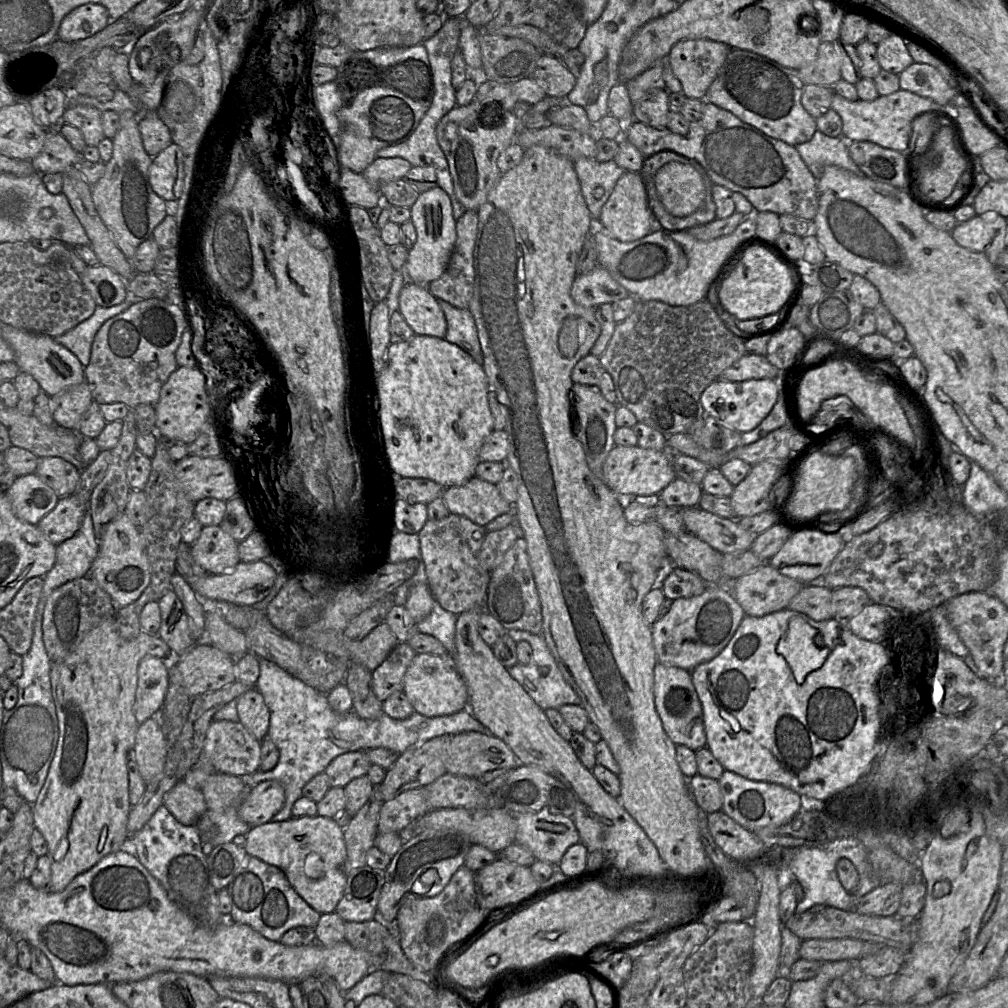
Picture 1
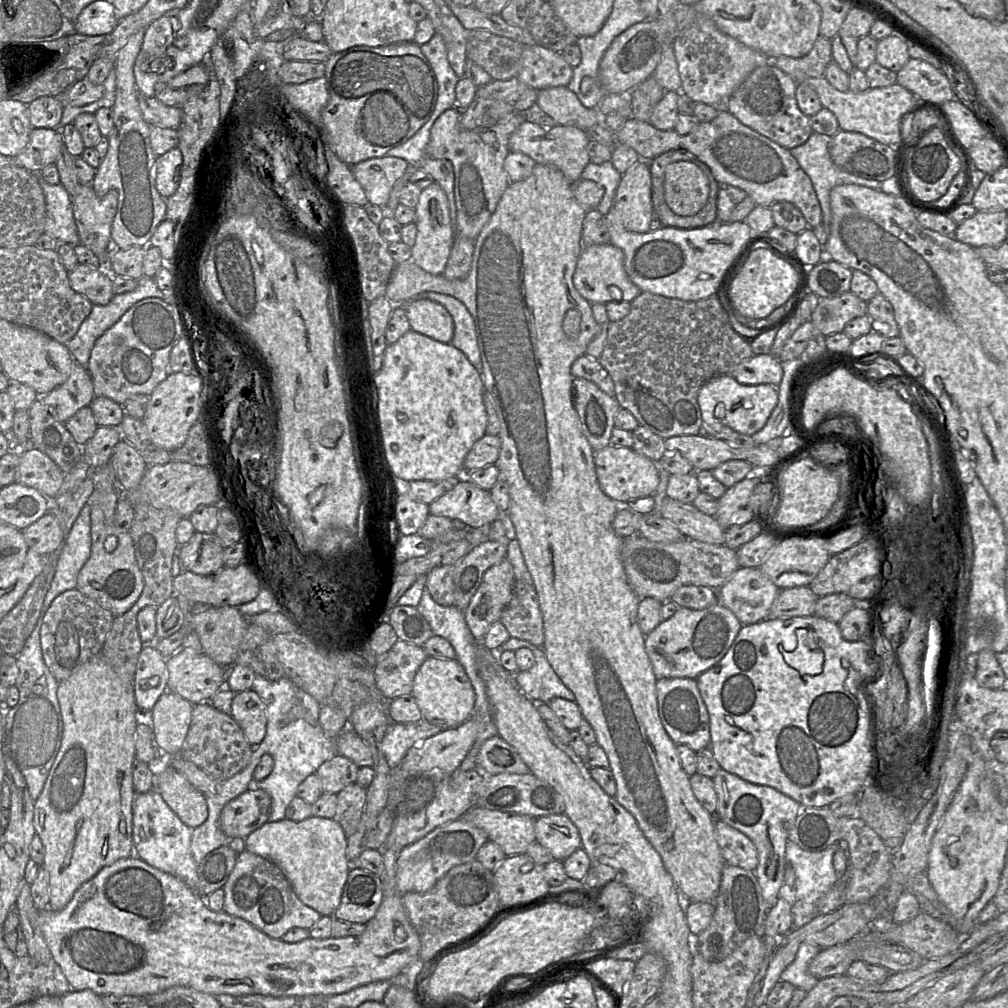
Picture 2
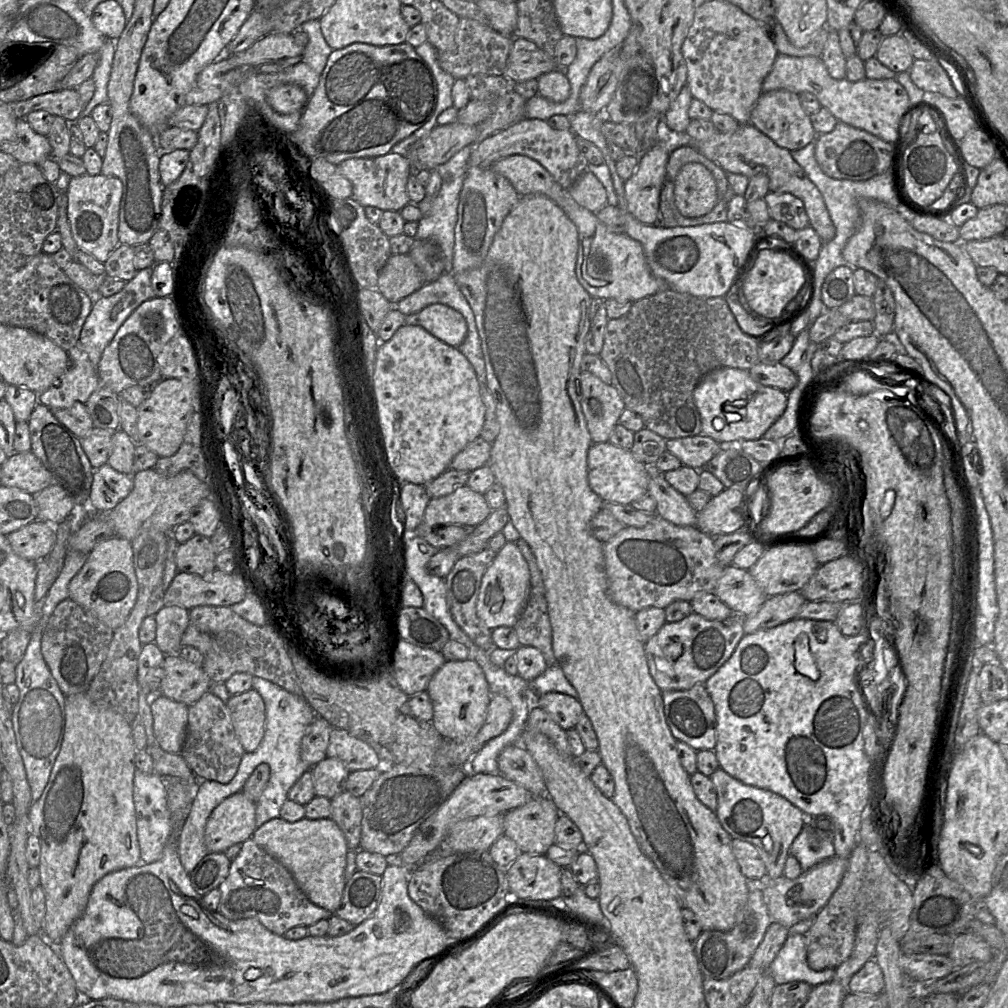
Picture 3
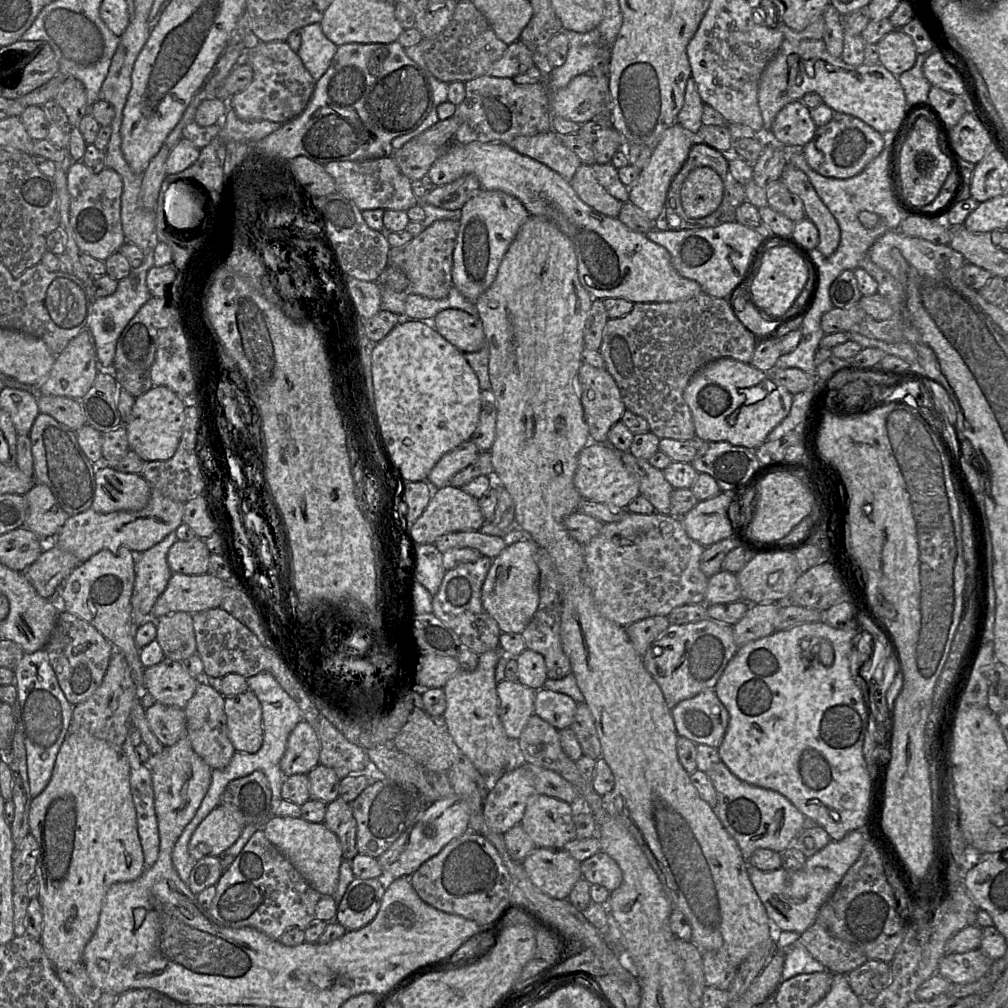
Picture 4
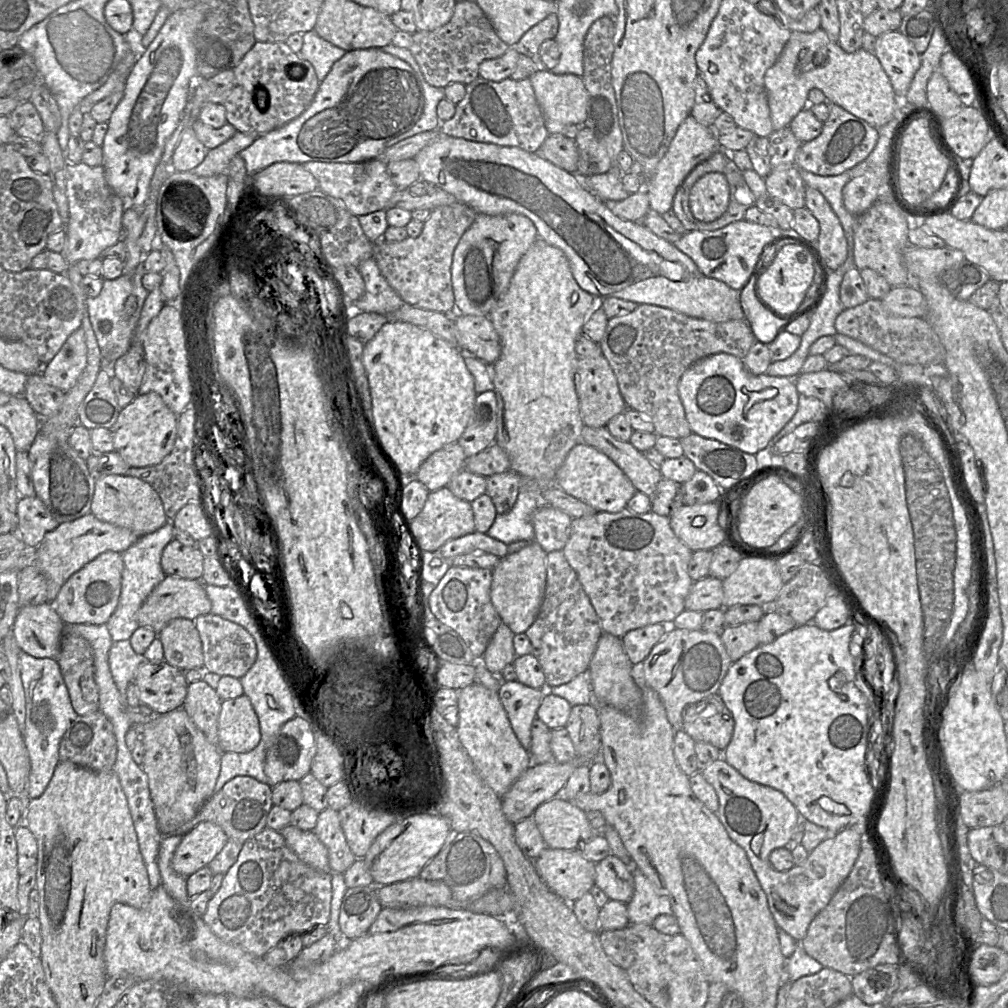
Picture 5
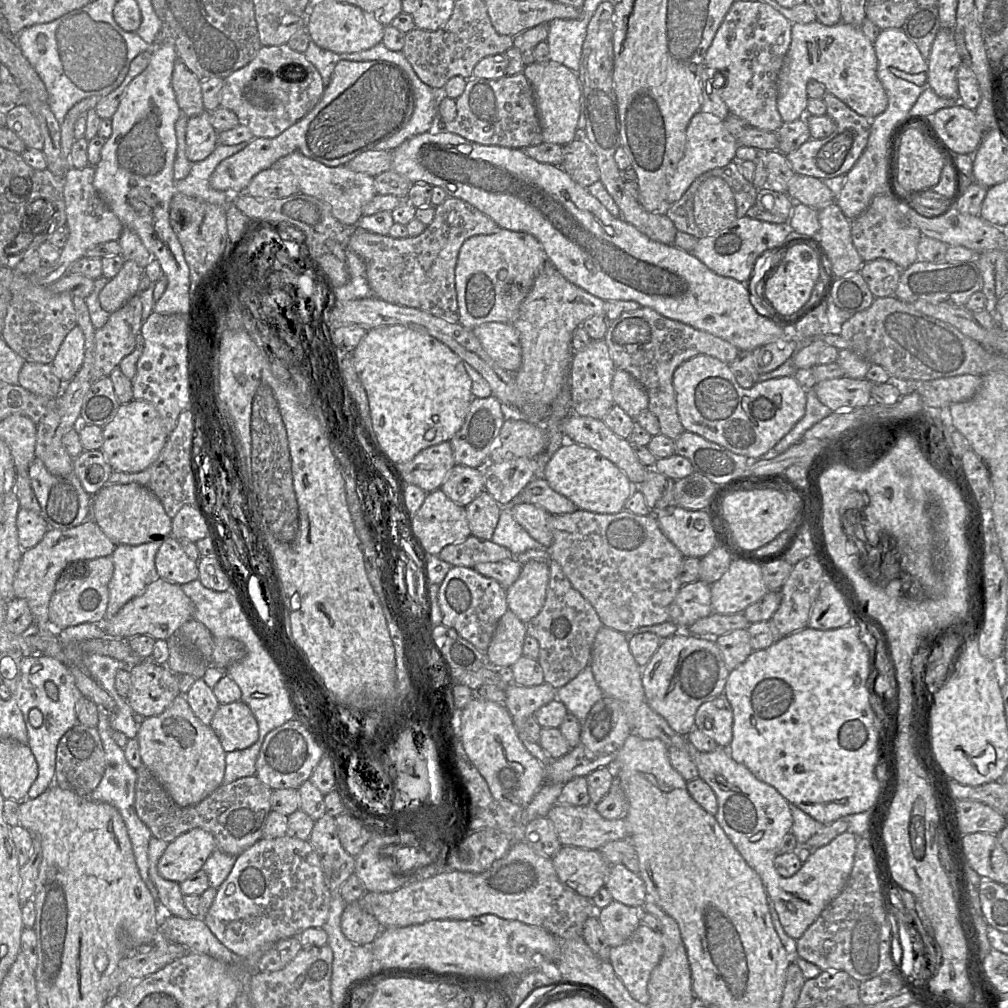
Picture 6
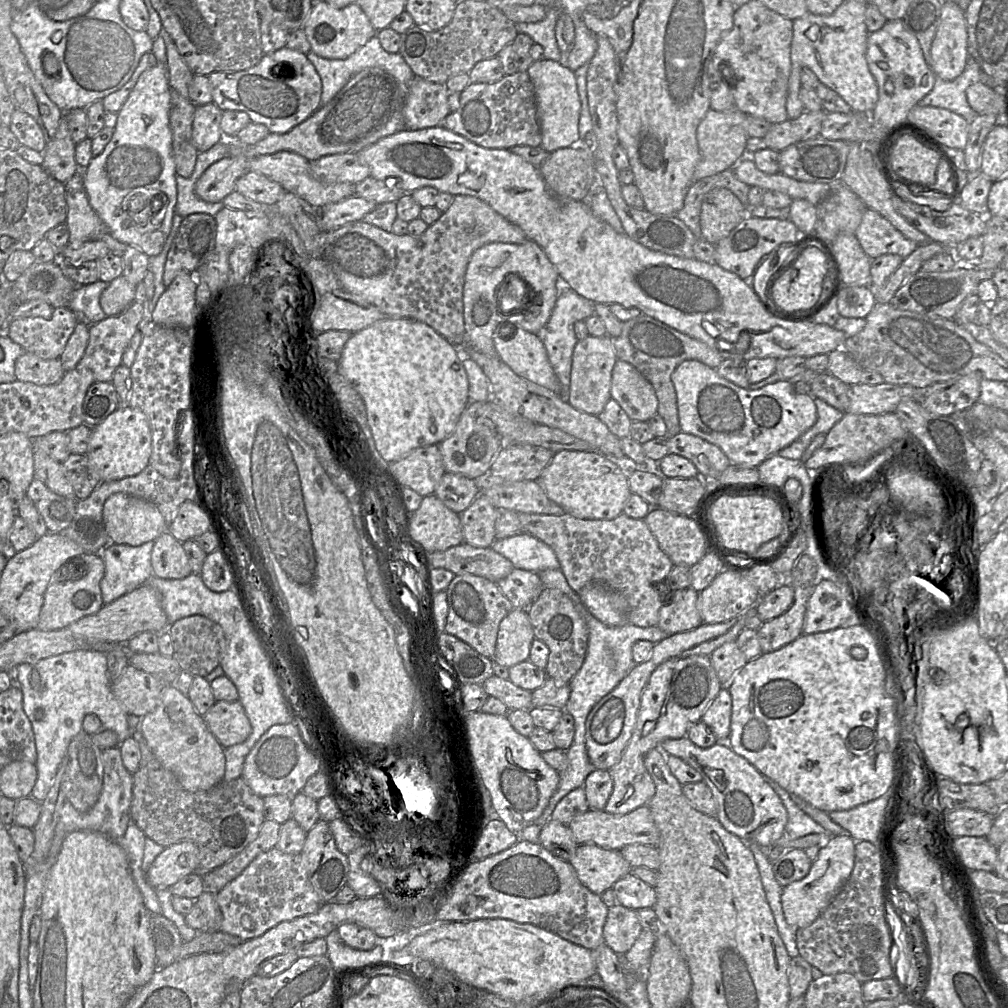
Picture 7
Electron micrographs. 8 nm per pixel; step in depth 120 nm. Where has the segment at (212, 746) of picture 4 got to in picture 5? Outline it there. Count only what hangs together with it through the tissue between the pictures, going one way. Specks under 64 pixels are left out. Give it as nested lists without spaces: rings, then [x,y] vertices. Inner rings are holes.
[[[203,680],[188,685],[183,708],[207,740],[218,745],[218,718],[222,700]]]

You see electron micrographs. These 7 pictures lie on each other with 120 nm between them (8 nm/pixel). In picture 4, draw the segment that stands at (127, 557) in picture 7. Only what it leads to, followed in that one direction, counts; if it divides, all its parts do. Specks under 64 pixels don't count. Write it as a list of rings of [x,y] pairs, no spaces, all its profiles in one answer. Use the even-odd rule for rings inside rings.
[[[172,531],[148,550],[134,553],[135,580],[131,596],[134,627],[141,626],[147,619],[153,619],[150,618],[150,611],[172,575],[167,564],[167,553],[177,540],[175,531]]]

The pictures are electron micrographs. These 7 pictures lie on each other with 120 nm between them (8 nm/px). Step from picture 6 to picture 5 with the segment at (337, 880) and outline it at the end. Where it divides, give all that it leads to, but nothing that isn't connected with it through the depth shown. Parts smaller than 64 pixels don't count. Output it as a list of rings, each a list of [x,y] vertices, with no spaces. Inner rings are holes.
[[[326,808],[319,812],[316,826],[312,830],[328,850],[332,873],[344,873],[356,860],[342,830],[338,811]]]

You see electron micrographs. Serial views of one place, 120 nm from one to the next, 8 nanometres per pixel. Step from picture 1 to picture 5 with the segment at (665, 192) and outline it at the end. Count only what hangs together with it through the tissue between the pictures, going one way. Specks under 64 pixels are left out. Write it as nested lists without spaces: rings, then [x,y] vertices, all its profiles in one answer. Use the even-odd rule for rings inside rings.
[[[707,173],[693,185],[689,195],[689,208],[697,220],[712,222],[726,212],[729,196],[729,184],[725,175]]]

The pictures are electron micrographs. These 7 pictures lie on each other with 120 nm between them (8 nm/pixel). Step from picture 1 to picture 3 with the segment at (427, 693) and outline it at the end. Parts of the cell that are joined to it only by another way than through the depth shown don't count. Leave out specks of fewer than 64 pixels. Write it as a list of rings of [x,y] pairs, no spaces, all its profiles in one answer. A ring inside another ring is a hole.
[[[473,660],[446,661],[427,686],[433,705],[432,723],[443,738],[465,740],[475,735],[485,722],[491,700],[482,668]]]

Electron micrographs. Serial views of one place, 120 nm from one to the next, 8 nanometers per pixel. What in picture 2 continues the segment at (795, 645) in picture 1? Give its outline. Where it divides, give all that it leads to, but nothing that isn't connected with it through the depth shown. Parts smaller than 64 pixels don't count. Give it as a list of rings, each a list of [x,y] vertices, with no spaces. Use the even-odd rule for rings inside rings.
[[[805,628],[796,630],[797,647],[787,652],[782,647],[780,651],[785,662],[797,670],[801,676],[805,674],[819,675],[823,670],[824,653],[821,649],[811,649],[808,646],[810,632]]]

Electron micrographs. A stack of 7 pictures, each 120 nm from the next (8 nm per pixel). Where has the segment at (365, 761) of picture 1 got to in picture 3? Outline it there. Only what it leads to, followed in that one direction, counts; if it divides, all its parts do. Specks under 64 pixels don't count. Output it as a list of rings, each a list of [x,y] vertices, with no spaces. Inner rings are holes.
[[[326,757],[311,768],[315,796],[334,798],[345,791],[350,771],[342,761]]]

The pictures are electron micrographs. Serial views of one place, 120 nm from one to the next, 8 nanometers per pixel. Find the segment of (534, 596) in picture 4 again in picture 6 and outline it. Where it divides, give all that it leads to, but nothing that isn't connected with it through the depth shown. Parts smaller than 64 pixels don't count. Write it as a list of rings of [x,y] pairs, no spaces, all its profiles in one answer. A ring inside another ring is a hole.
[[[528,561],[518,579],[506,590],[508,610],[525,624],[539,614],[545,603],[549,571],[546,561]]]

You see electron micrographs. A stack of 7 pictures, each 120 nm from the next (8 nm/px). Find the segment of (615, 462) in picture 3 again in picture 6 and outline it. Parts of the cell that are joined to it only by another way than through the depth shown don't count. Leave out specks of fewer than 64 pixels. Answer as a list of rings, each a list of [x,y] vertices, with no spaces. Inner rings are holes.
[[[565,442],[548,460],[542,477],[551,489],[572,501],[578,510],[598,514],[616,514],[625,509],[625,503],[635,487],[614,463],[596,450],[574,442]]]

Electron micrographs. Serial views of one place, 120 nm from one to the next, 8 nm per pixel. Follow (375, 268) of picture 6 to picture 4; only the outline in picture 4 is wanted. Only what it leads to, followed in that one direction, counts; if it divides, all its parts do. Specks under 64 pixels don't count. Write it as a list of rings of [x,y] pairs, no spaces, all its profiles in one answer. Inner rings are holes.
[[[437,220],[404,246],[390,248],[388,265],[398,266],[406,274],[410,281],[409,292],[431,299],[448,295],[453,286],[453,251],[459,227],[460,221],[457,220]]]

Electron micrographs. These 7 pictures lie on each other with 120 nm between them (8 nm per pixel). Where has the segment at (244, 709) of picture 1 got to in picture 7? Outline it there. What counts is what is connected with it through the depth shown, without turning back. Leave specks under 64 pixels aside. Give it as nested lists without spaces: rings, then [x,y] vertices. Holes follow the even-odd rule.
[[[216,701],[202,717],[223,748],[244,742],[252,732],[251,723],[239,701]]]

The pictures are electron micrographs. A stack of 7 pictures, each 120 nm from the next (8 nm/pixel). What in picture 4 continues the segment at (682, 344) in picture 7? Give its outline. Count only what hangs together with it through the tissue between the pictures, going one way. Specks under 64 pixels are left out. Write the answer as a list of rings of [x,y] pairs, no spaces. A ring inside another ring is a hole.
[[[702,292],[701,294],[687,300],[679,300],[676,302],[660,302],[660,303],[634,303],[633,309],[624,317],[616,319],[608,319],[603,330],[603,340],[599,349],[605,368],[615,380],[622,401],[626,410],[645,418],[649,424],[650,432],[654,433],[659,439],[668,438],[674,440],[690,440],[695,434],[695,426],[691,410],[684,400],[683,392],[691,377],[706,364],[720,358],[733,358],[743,363],[751,362],[754,350],[756,348],[757,337],[749,331],[736,317],[727,298],[716,298]]]

